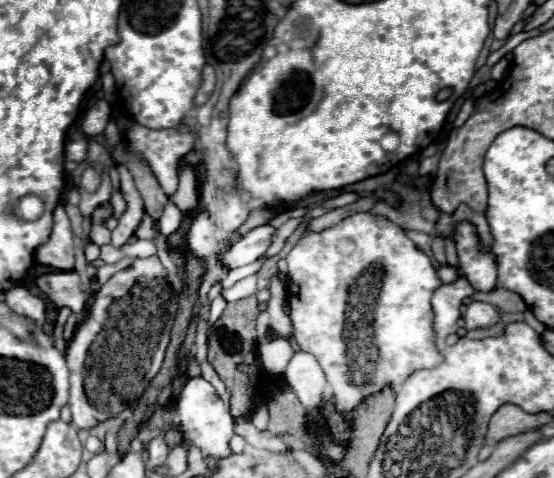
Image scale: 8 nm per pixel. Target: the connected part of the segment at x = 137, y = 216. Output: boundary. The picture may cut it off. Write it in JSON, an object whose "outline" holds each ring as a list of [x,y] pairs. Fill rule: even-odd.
{"outline":[[[118,165],[118,171],[120,171],[120,183],[122,183],[120,191],[122,191],[124,201],[126,201],[126,211],[118,219],[118,227],[112,231],[112,245],[122,247],[134,235],[134,231],[138,229],[138,225],[144,217],[144,201],[134,185],[134,179],[132,179],[128,167]]]}

